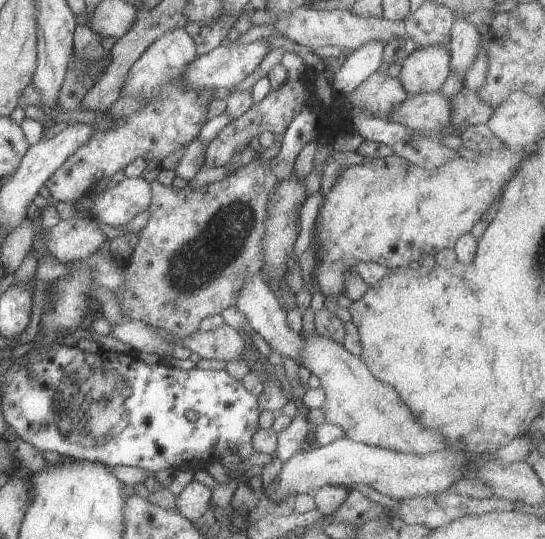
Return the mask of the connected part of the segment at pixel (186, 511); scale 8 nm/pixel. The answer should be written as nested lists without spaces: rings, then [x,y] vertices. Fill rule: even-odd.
[[[192,481],[176,497],[176,508],[178,514],[194,523],[200,519],[208,509],[213,506],[211,501],[211,490],[197,481]]]

